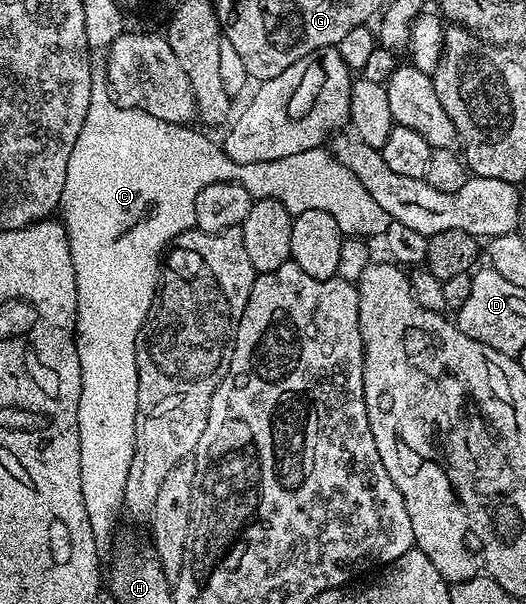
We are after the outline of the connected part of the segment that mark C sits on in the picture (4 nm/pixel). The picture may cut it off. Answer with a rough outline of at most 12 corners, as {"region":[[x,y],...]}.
{"region":[[91,69],[60,221],[80,492],[99,552],[136,448],[136,340],[196,196],[238,182],[343,235],[390,217],[329,149],[236,164]]}

